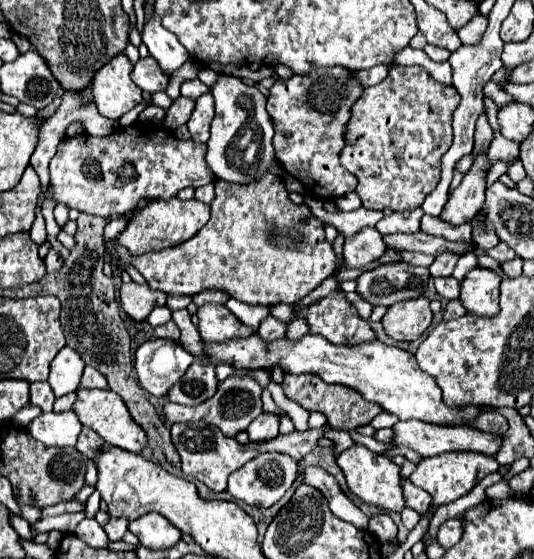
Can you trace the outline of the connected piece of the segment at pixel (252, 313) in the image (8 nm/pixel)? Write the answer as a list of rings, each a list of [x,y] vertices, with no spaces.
[[[230,298],[226,302],[226,308],[238,316],[238,320],[242,320],[246,326],[252,328],[252,332],[258,332],[260,322],[270,314],[270,306],[262,306],[262,304],[248,304],[236,298]]]

